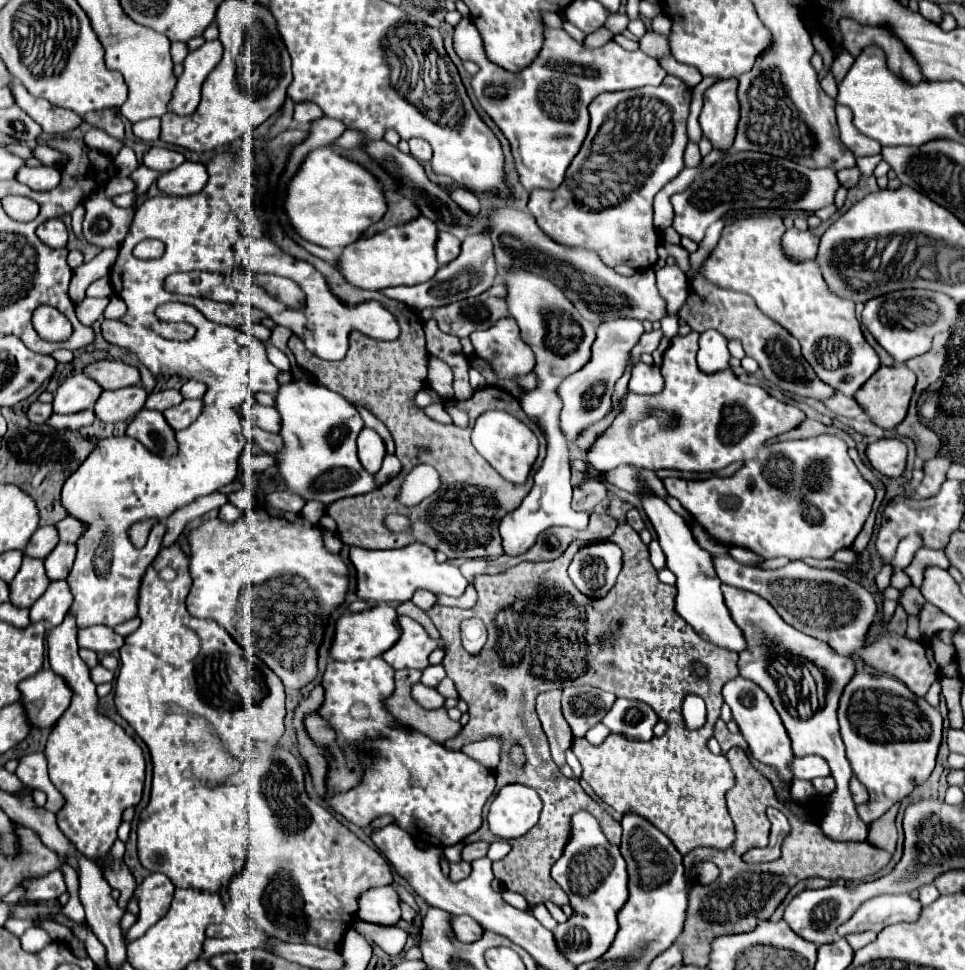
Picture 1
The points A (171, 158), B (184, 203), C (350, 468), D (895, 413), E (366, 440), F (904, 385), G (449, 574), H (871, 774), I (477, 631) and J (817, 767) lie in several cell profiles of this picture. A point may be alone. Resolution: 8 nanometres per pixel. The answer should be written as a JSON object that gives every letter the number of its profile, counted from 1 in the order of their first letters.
{"A":1,"B":2,"C":3,"D":4,"E":5,"F":4,"G":6,"H":7,"I":8,"J":9}

